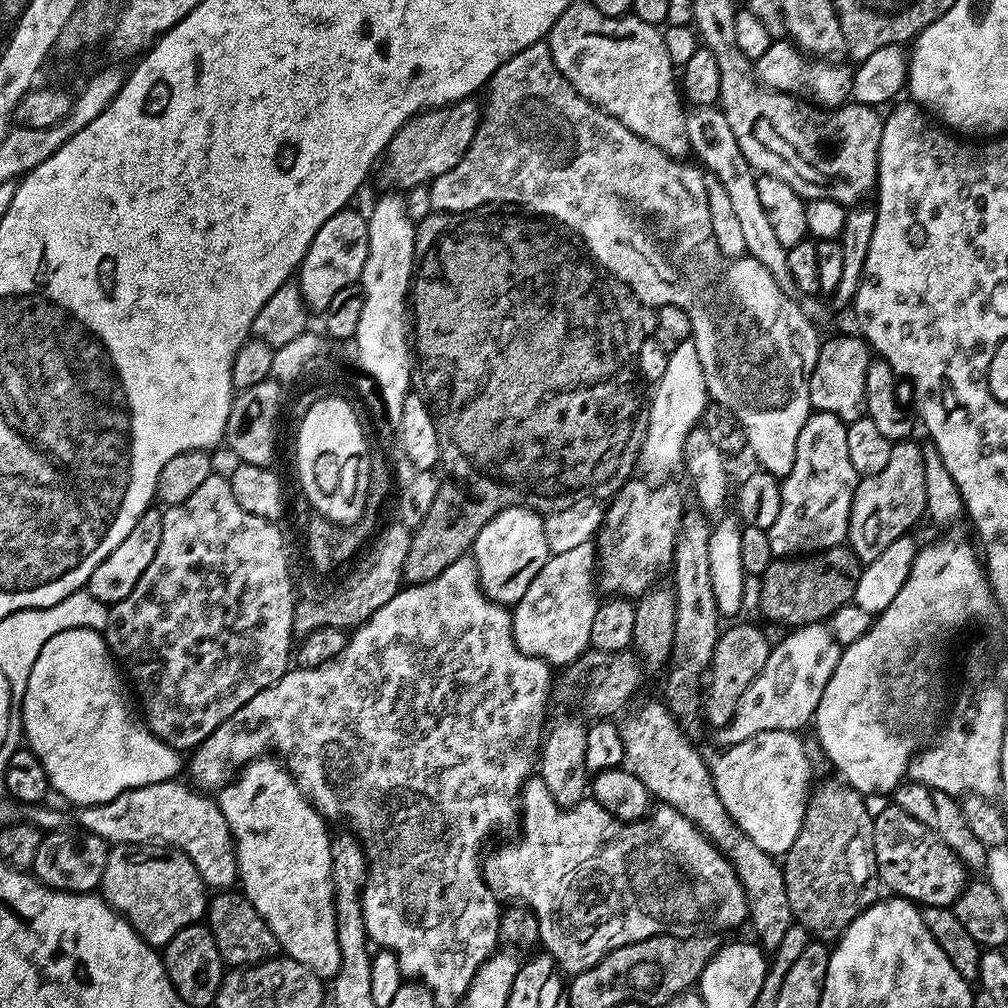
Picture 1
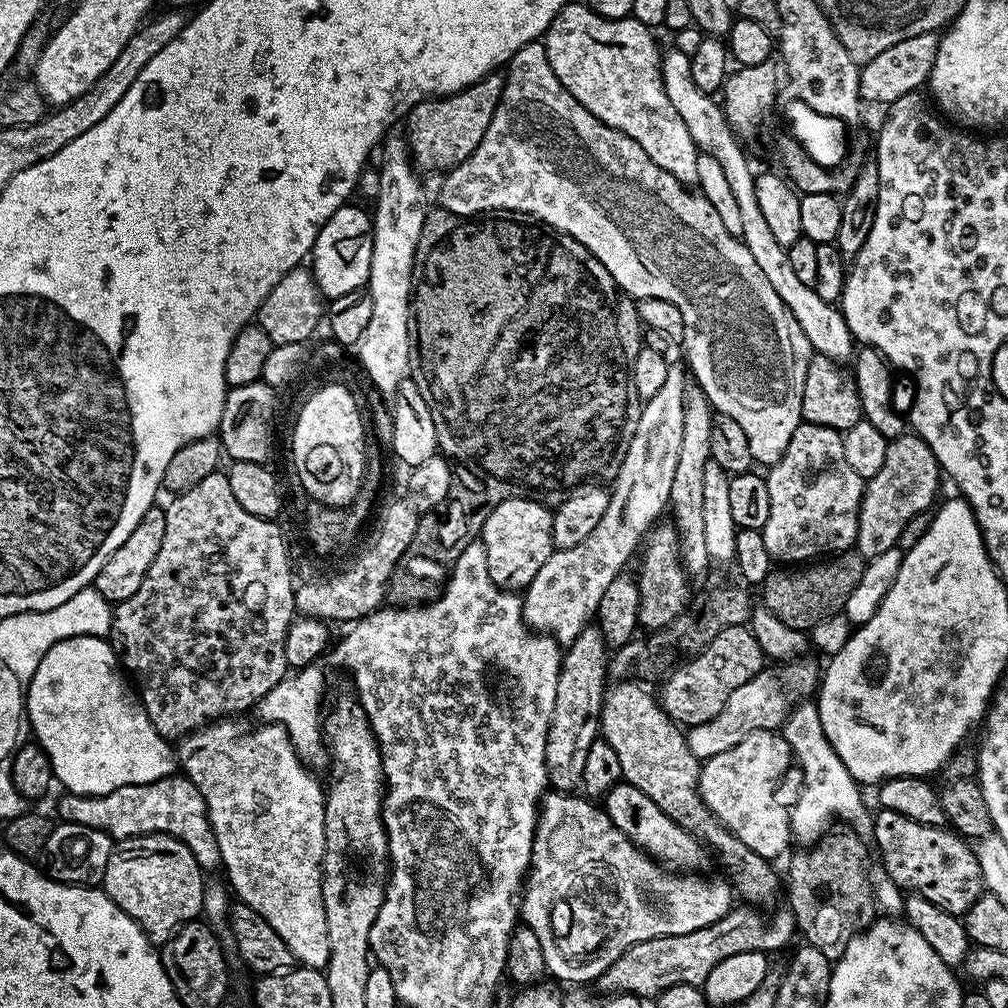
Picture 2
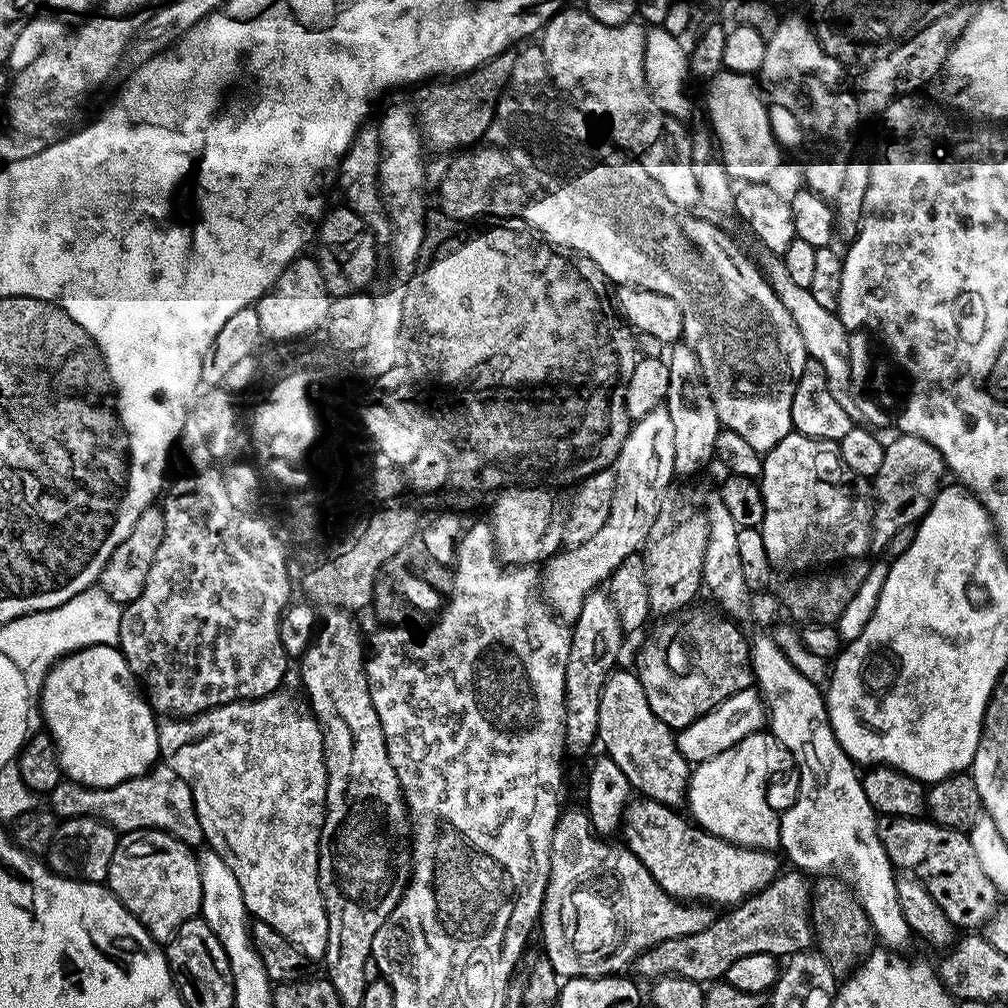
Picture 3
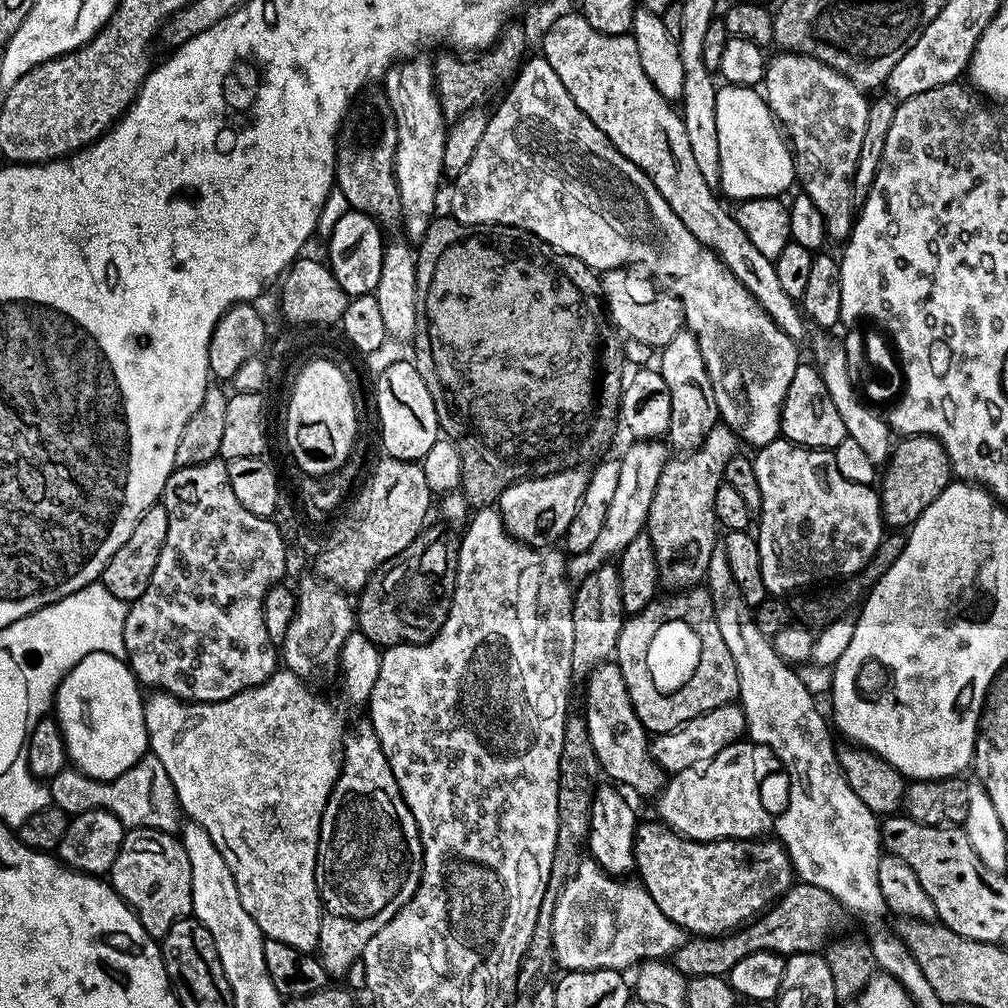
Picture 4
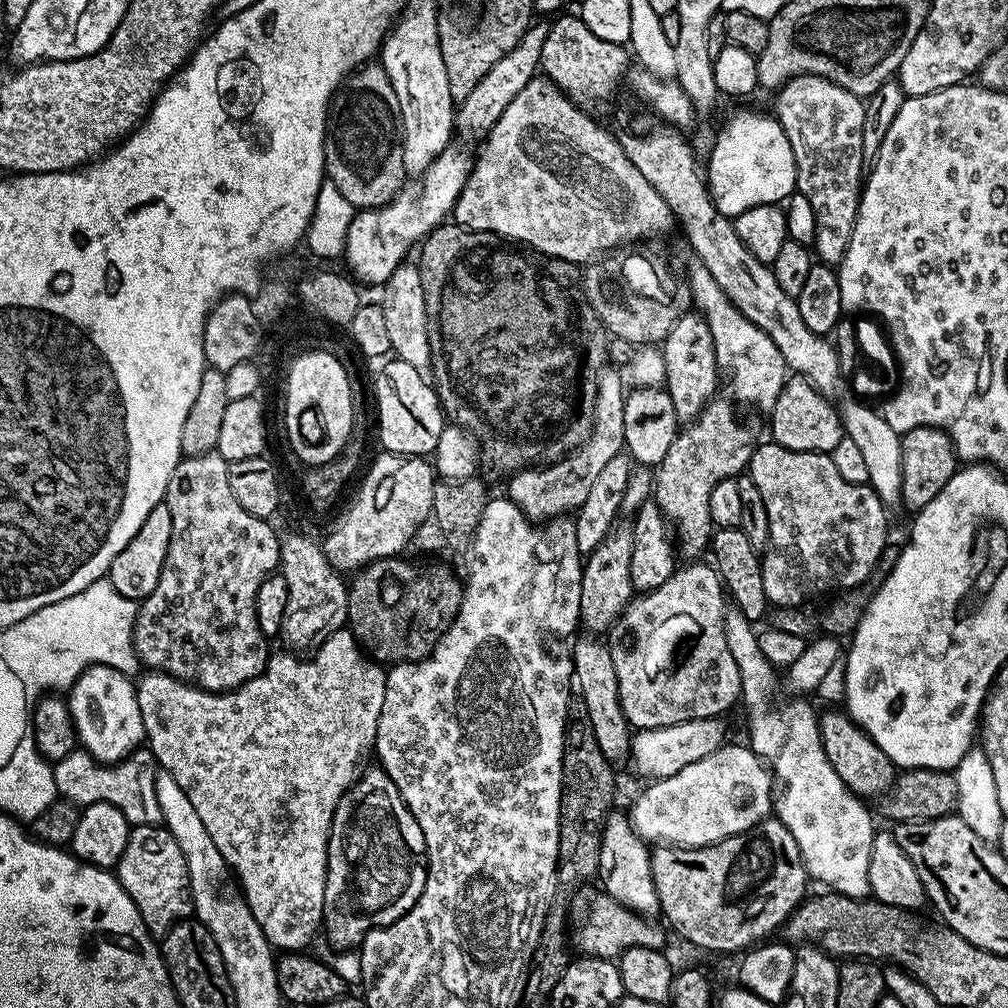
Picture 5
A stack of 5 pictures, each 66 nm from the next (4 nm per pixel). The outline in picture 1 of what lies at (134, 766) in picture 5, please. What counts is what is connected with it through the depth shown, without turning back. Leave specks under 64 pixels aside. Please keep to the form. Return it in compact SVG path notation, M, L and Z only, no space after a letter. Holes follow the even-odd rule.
M179 779L158 782L150 786L142 786L134 790L126 790L118 794L108 804L85 804L79 809L80 812L74 816L80 822L79 827L83 831L94 834L98 838L107 840L109 845L118 844L166 844L170 848L177 848L184 852L190 862L198 870L198 874L204 880L205 885L212 890L228 890L237 883L238 873L236 871L236 845L232 843L232 831L226 822L219 803L212 800L211 795L189 786L187 783L180 784Z

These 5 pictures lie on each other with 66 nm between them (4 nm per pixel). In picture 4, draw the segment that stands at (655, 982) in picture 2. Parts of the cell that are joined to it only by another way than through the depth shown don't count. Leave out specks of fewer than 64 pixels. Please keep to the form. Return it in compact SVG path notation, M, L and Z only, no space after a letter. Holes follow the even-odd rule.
M803 882L793 883L792 887L771 905L763 914L755 920L747 923L742 928L737 928L734 932L729 932L723 936L697 936L685 939L684 945L677 948L674 953L674 963L679 972L691 978L694 976L723 976L727 977L728 971L746 954L755 952L776 952L785 958L794 955L796 952L820 952L829 942L837 939L840 932L848 924L849 913L843 904L840 904L834 894L822 890L822 886L810 886Z

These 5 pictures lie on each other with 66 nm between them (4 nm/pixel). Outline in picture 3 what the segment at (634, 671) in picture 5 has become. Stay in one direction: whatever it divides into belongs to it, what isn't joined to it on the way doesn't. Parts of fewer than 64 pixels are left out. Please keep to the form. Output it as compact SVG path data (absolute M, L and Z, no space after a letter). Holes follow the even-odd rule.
M692 610L687 615L688 628L696 628L696 644L700 644L700 656L696 656L696 668L692 668L684 680L672 680L672 676L664 676L664 668L660 668L660 651L665 641L656 634L652 634L641 646L640 657L634 665L650 708L658 719L673 730L690 726L690 722L702 718L726 698L754 684L750 644L746 636L744 640L743 634L735 628L737 625L711 620L704 612Z

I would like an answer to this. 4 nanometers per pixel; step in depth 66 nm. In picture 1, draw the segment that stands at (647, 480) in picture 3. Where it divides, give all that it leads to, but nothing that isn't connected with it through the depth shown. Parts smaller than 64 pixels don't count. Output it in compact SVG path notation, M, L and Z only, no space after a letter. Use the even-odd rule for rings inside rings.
M691 339L682 340L668 353L666 374L655 381L656 393L652 396L652 405L646 408L644 440L638 453L639 463L644 463L648 472L664 472L681 463L684 453L684 439L688 437L701 419L710 397L704 381L704 371L698 362L696 348ZM589 542L578 546L575 550L566 550L566 554L549 555L546 566L534 574L534 582L530 582L526 594L514 605L512 612L512 633L514 642L527 656L537 656L545 660L549 666L567 666L573 664L591 645L591 627L594 623L594 614L598 597L592 593L594 588L594 569L598 564L598 548L595 543Z

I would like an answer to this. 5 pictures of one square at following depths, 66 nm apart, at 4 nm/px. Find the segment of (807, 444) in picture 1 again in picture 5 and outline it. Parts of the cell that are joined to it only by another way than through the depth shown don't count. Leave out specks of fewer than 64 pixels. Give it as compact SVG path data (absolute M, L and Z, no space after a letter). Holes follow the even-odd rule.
M775 442L767 443L761 443L757 447L756 453L752 455L750 476L754 480L755 486L758 486L759 493L762 494L766 515L769 519L768 549L762 556L762 582L766 586L766 598L769 605L776 608L799 608L807 605L807 600L812 600L815 596L824 596L827 592L840 592L843 588L859 589L860 584L866 582L866 578L870 578L877 571L876 563L879 562L880 555L884 552L884 543L888 540L888 516L884 513L887 512L886 505L880 501L871 484L846 482L846 478L842 478L842 474L838 474L831 455L823 452L795 452Z

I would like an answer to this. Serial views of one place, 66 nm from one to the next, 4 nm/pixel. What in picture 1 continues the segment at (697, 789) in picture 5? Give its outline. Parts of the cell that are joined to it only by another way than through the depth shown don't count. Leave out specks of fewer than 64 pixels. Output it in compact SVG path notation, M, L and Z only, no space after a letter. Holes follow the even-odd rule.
M782 730L759 732L754 734L754 738L746 738L746 742L727 745L716 764L711 765L713 785L726 808L726 814L742 829L746 838L750 838L758 849L773 858L783 857L790 846L794 846L794 838L798 838L798 830L804 821L804 809L808 807L810 799L808 779L812 776L812 764L798 737L796 732Z

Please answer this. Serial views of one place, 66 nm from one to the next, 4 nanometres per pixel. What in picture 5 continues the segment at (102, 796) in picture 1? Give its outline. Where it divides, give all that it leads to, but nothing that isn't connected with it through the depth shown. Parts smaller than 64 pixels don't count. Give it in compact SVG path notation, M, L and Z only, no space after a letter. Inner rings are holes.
M97 662L72 683L66 699L74 718L77 741L83 751L89 752L99 763L115 764L127 760L141 747L146 736L142 710L138 710L136 685L125 673Z

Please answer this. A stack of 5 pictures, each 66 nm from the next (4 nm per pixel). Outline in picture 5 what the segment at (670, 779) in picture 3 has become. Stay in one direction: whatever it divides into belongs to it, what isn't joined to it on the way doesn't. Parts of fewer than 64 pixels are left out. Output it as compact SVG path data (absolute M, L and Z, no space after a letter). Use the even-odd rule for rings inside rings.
M582 634L582 635L579 635L577 637L576 641L573 643L573 645L572 645L573 675L575 676L575 679L576 679L576 686L577 686L578 692L579 692L579 688L580 688L580 692L582 694L582 696L580 696L581 703L584 703L584 705L586 706L587 716L590 718L592 727L594 727L594 734L598 741L599 749L602 750L603 756L606 757L606 759L609 761L609 763L616 764L616 763L618 763L617 762L618 760L622 759L623 757L625 759L629 755L629 752L631 749L632 728L631 728L631 725L628 723L628 720L625 718L624 712L621 710L621 702L620 702L620 699L618 698L617 675L614 674L613 659L610 656L610 652L607 648L607 645L603 641L598 642L596 640L599 640L599 639L597 639L597 637L595 635Z

